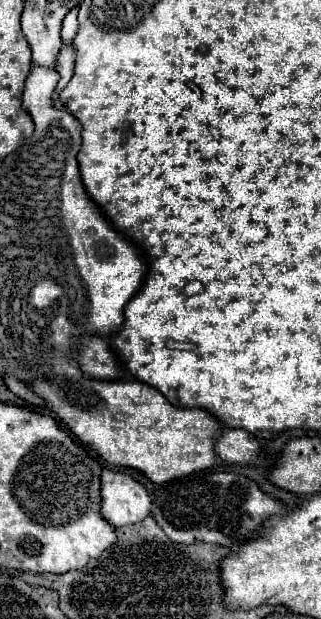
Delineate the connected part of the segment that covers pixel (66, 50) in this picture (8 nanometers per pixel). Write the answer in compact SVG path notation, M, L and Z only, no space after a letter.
M72 43L63 46L57 59L57 71L60 74L60 80L56 86L52 99L55 101L58 99L60 92L64 90L70 81L75 63L75 52Z

